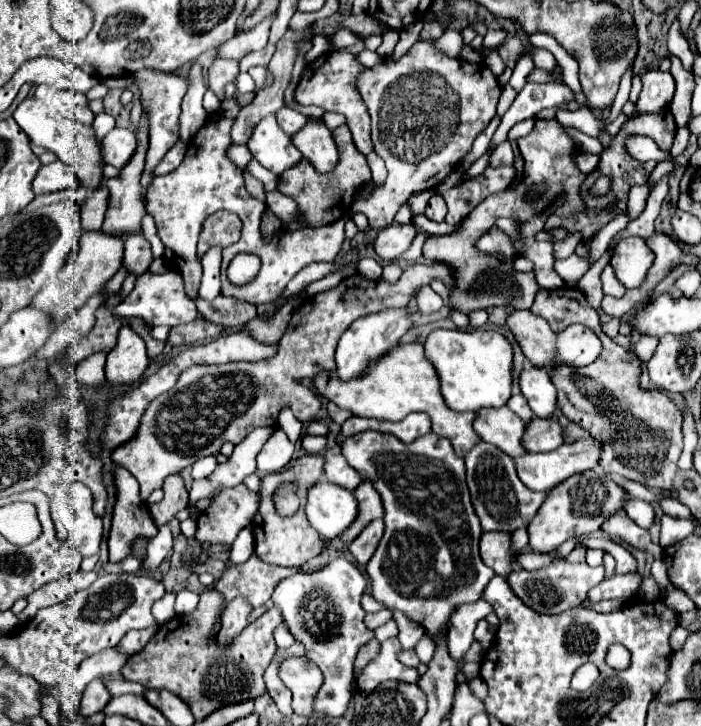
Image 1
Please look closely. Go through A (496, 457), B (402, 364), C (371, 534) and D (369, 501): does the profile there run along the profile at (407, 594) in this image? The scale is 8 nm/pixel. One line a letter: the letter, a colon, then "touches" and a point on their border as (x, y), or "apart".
A: touches (470, 496)
B: touches (449, 442)
C: touches (379, 542)
D: touches (379, 494)

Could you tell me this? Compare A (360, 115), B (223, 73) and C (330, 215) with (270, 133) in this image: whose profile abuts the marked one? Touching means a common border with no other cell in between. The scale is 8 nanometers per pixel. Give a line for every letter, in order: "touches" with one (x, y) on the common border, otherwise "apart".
A: apart
B: apart
C: touches (291, 167)

